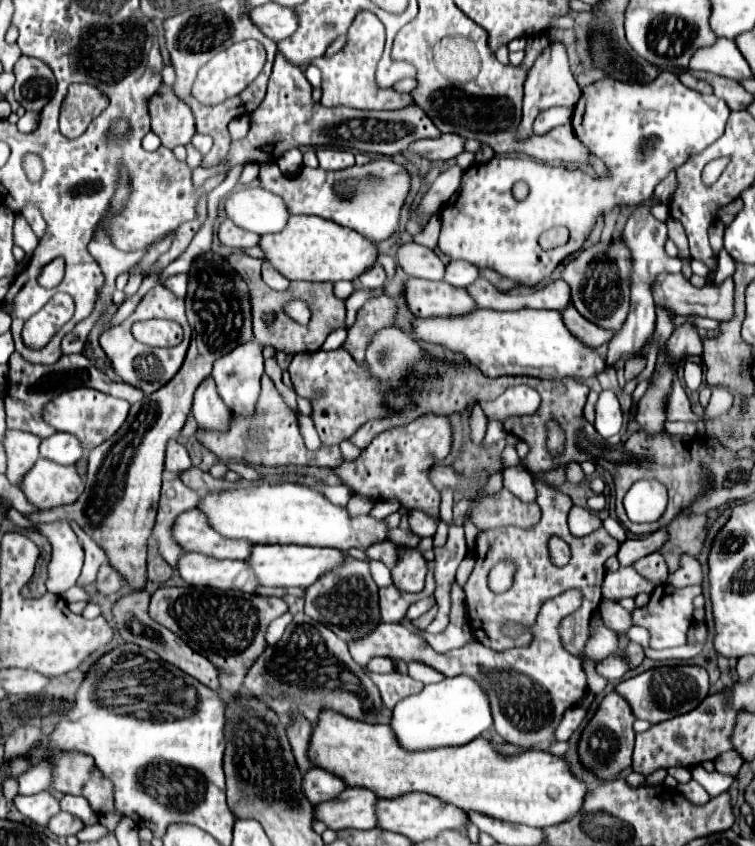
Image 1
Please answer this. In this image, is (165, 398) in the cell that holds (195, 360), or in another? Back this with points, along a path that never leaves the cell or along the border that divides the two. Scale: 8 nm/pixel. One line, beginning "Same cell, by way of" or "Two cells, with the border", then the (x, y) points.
Same cell, by way of (178, 379)

